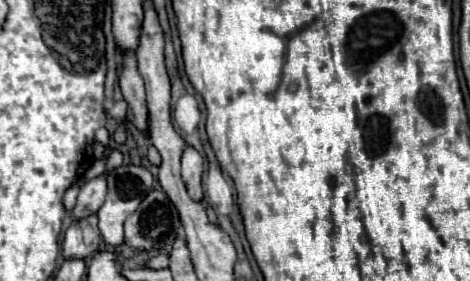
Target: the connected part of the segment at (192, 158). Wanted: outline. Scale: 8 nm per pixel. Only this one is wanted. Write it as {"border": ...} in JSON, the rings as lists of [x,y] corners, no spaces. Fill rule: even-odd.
{"border":[[[185,147],[183,155],[181,155],[181,173],[183,173],[183,181],[187,185],[189,195],[195,201],[203,199],[203,189],[201,189],[201,173],[203,173],[203,159],[197,153],[197,149],[193,147]]]}

